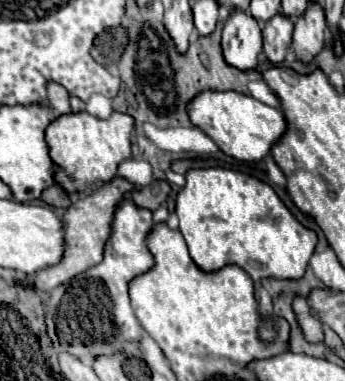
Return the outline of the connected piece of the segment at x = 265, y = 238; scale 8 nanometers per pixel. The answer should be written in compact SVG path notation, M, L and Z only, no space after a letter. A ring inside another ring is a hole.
M193 168L185 180L187 184L177 194L179 230L201 270L213 272L225 264L237 264L253 280L265 276L297 280L303 276L317 234L289 212L269 184L229 168Z

